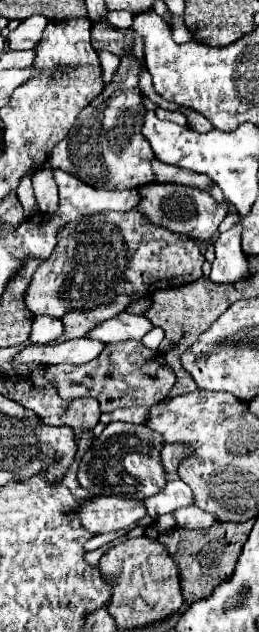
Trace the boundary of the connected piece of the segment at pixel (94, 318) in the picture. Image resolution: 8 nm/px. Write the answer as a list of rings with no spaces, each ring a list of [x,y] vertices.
[[[116,295],[116,299],[112,303],[108,303],[108,305],[100,305],[100,307],[94,307],[94,309],[82,309],[82,311],[80,309],[70,309],[62,317],[64,333],[54,343],[88,335],[98,323],[102,323],[102,321],[106,321],[106,319],[122,313],[134,299],[136,299],[134,295]]]

